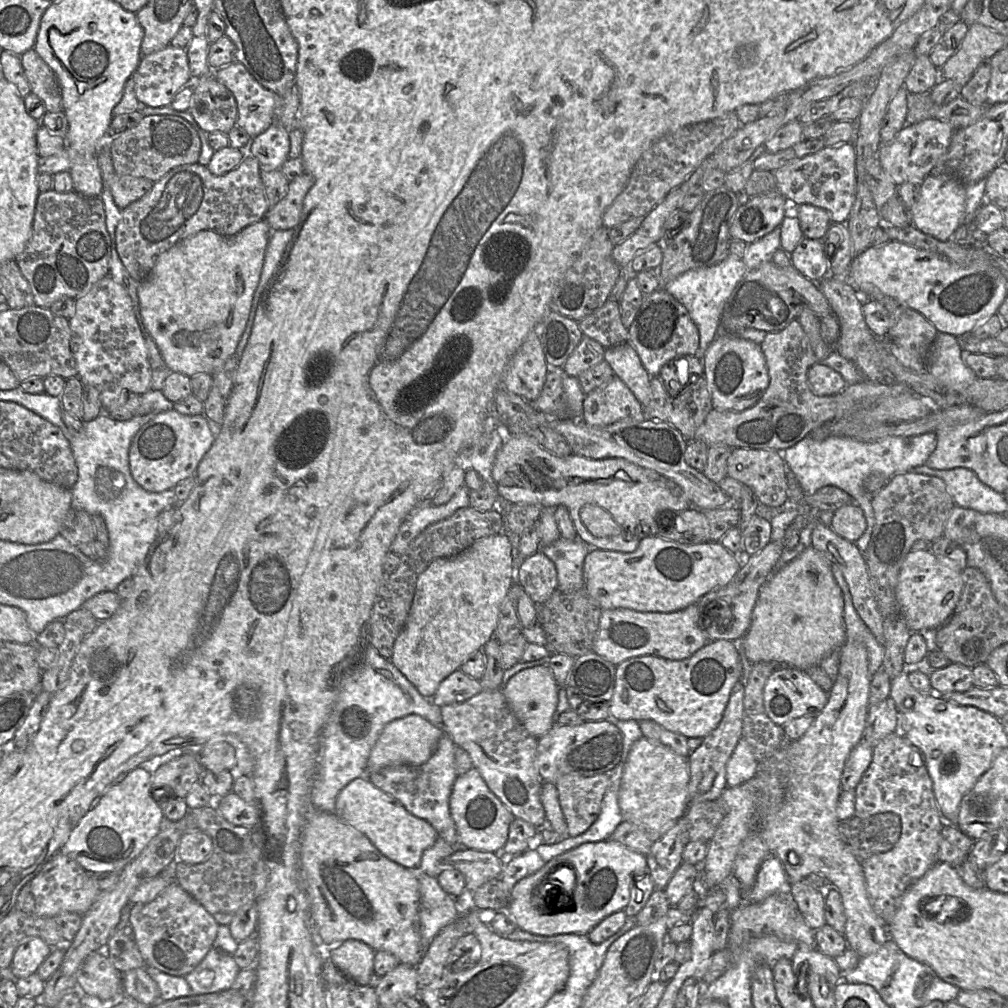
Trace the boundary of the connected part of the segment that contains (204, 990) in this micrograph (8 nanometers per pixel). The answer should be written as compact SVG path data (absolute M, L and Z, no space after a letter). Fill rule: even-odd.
M219 925L216 938L209 952L193 971L184 976L193 995L204 995L231 989L237 974L241 970L234 959L237 942L231 935L228 925ZM203 970L212 970L214 978L209 986L199 982Z

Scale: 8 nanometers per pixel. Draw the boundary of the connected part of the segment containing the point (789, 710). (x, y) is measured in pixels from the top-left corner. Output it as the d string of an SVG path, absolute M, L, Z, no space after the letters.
M778 667L767 679L763 690L765 712L779 726L784 726L787 722L802 716L816 718L826 706L827 701L826 692L806 672L793 667Z

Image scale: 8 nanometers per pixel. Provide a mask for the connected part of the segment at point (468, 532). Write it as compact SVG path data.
M469 505L424 529L400 556L400 563L392 573L385 573L383 569L368 624L369 642L381 657L390 660L394 641L405 624L412 604L417 578L427 566L435 559L455 556L477 540L499 534L503 530L503 518L498 507L479 511Z

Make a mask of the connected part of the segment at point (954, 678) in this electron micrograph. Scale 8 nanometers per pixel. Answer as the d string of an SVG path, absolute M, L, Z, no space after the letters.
M950 663L944 668L932 670L929 679L933 692L939 696L965 692L974 686L972 669L960 663Z

